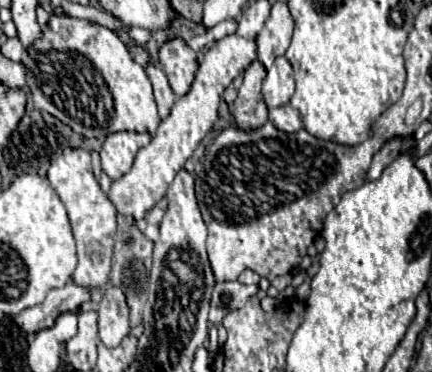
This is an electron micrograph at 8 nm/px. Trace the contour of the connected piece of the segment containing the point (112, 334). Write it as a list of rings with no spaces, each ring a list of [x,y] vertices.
[[[107,287],[99,303],[99,337],[105,347],[117,347],[129,335],[129,305],[119,287]]]

